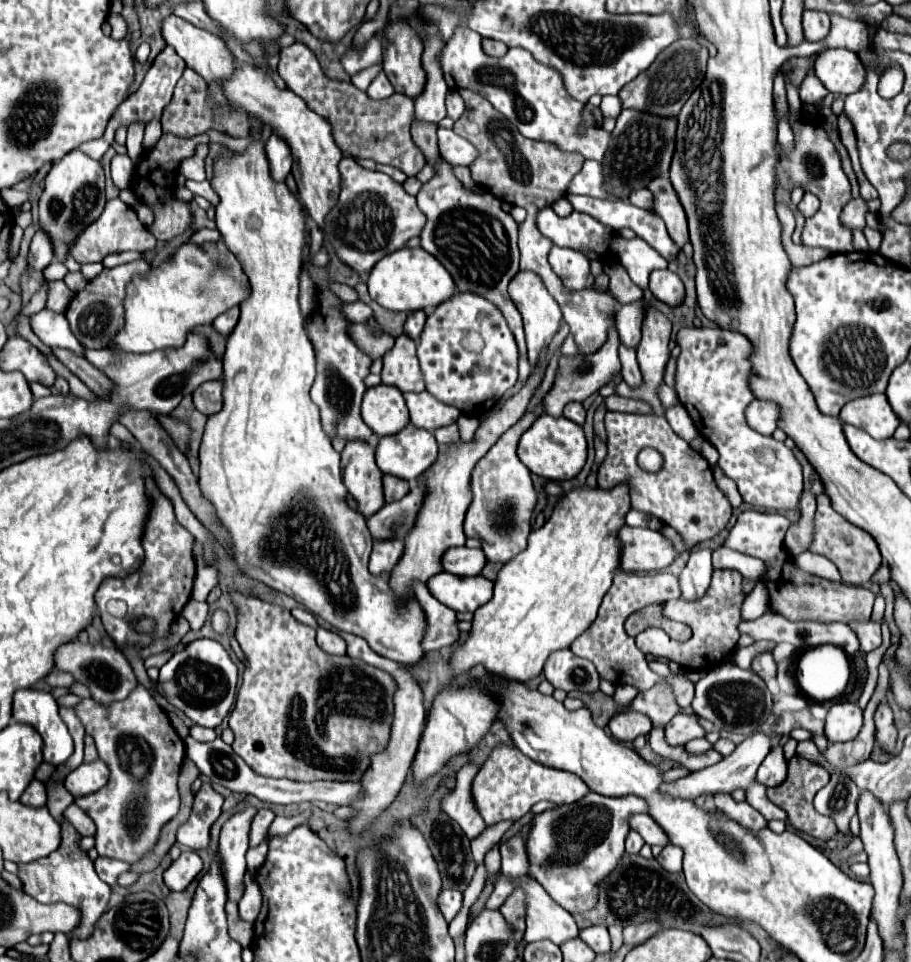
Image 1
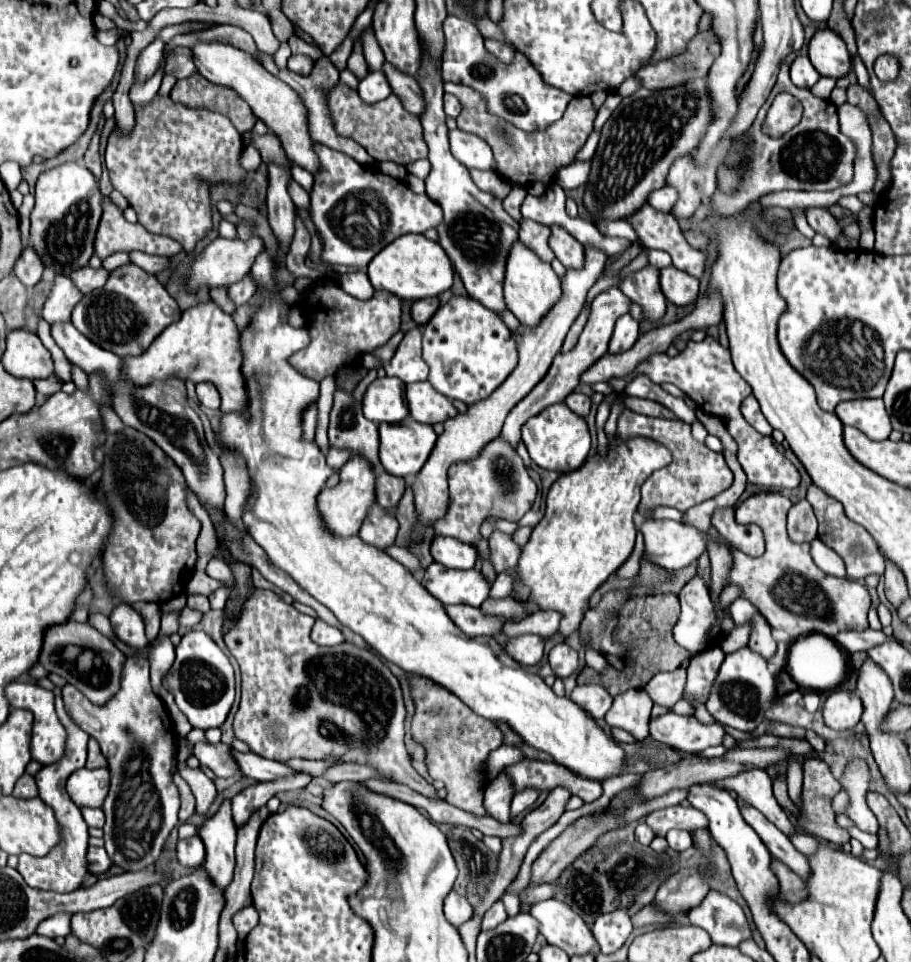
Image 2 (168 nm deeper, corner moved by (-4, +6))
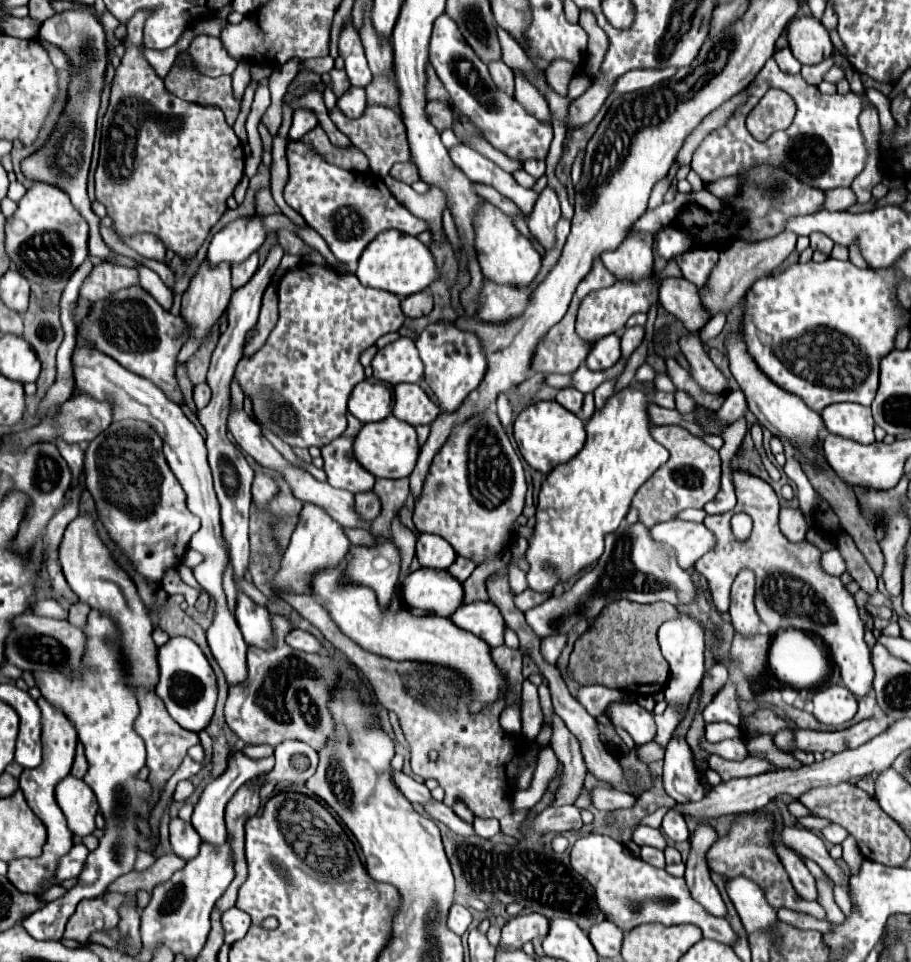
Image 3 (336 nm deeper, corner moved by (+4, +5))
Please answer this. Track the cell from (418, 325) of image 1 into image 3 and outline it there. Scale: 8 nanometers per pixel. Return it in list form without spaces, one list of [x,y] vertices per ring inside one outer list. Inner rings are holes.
[[[427,290],[417,292],[417,294],[407,296],[405,300],[401,300],[401,308],[403,308],[405,316],[409,316],[409,318],[427,316],[433,310],[433,296]]]

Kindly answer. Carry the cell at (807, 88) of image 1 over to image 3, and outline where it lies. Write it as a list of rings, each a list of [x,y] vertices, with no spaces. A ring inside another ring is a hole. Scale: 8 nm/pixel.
[[[789,48],[777,50],[777,52],[773,54],[773,58],[775,58],[777,66],[779,66],[783,72],[787,72],[787,74],[799,74],[799,72],[801,72],[801,64],[799,64],[799,60],[795,60],[795,56],[791,54]]]

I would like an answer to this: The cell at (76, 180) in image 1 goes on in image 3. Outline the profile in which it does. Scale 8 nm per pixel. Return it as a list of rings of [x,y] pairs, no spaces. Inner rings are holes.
[[[35,182],[27,190],[27,194],[17,202],[15,214],[7,218],[7,224],[5,224],[5,252],[11,260],[11,268],[21,272],[29,282],[37,282],[37,284],[51,284],[59,280],[67,282],[67,278],[71,278],[71,274],[89,256],[87,238],[89,238],[87,222],[79,218],[79,212],[71,206],[71,200],[67,198],[67,194],[61,194],[59,188],[47,186],[43,182]]]

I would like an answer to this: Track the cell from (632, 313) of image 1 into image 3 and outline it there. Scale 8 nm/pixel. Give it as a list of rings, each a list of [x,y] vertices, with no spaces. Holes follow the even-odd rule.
[[[609,334],[603,336],[601,340],[597,340],[585,360],[585,366],[593,372],[599,370],[607,370],[611,366],[615,366],[615,362],[619,360],[621,350],[619,350],[619,334]]]

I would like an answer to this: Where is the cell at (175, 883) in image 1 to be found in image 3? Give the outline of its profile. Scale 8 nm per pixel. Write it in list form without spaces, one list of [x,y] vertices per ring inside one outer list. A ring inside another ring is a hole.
[[[177,816],[177,818],[171,818],[169,832],[171,832],[171,848],[173,848],[173,852],[179,858],[183,856],[185,860],[195,858],[195,854],[199,852],[199,846],[201,846],[201,836],[193,828],[193,824],[185,822],[185,820],[181,820]]]

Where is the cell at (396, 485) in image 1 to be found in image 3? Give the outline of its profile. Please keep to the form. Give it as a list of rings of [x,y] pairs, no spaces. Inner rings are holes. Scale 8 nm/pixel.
[[[373,492],[367,494],[355,494],[355,510],[363,520],[375,520],[377,514],[381,512],[381,504],[379,498]]]

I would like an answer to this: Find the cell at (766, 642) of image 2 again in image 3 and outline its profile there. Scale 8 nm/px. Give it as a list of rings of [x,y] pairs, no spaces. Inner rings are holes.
[[[741,570],[731,586],[731,624],[735,632],[743,636],[757,634],[759,626],[759,614],[753,606],[753,594],[755,594],[755,574],[751,570]]]

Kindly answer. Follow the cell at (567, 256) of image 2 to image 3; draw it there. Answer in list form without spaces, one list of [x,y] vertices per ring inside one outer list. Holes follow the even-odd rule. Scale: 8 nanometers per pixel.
[[[545,186],[535,202],[535,208],[529,216],[529,230],[531,234],[539,240],[539,244],[543,248],[551,248],[555,242],[555,224],[561,218],[561,210],[559,210],[559,198],[557,192],[551,186]]]

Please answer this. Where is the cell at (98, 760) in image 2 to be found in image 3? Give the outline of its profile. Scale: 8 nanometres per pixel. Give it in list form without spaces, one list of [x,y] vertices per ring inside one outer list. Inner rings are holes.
[[[79,744],[77,752],[75,752],[75,762],[73,762],[73,768],[71,768],[71,776],[83,778],[85,772],[87,772],[87,760],[85,760],[85,754],[83,754],[83,746]]]

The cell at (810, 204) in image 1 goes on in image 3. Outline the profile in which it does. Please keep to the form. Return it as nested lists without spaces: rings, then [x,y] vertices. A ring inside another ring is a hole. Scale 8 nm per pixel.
[[[815,232],[815,234],[811,234],[809,236],[811,238],[811,248],[813,250],[819,250],[819,252],[823,252],[823,254],[831,254],[831,248],[833,248],[833,242],[825,236],[825,234],[819,234],[819,232]]]

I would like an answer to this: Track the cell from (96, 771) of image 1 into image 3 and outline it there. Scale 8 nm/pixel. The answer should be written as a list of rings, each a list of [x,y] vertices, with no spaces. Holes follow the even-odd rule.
[[[75,776],[63,778],[57,784],[55,798],[67,818],[67,826],[73,836],[81,840],[83,836],[93,834],[95,814],[99,810],[99,804],[93,790],[81,778]]]

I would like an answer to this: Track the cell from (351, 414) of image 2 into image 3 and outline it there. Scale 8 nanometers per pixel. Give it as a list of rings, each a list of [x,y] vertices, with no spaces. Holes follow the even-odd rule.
[[[341,436],[335,442],[321,448],[327,482],[333,488],[343,488],[353,494],[369,492],[375,484],[375,476],[367,474],[367,470],[361,470],[359,462],[355,462],[353,458],[351,446],[353,446],[353,438]]]

